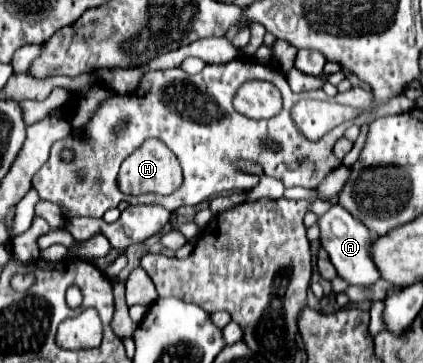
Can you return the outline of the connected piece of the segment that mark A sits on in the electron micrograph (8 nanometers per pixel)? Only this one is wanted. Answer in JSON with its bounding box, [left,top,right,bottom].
[317,204,379,286]

